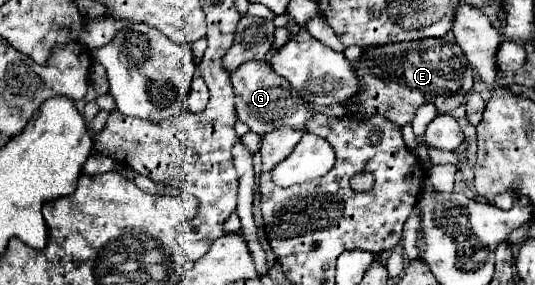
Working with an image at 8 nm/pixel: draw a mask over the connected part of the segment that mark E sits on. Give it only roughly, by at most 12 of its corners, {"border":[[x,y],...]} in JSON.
{"border":[[443,38],[387,42],[351,62],[355,118],[397,128],[451,114],[471,64]]}

